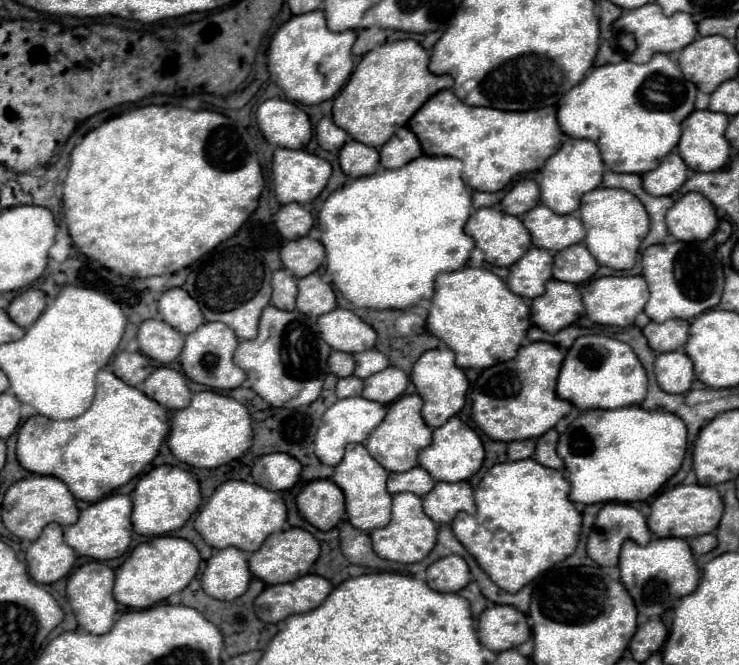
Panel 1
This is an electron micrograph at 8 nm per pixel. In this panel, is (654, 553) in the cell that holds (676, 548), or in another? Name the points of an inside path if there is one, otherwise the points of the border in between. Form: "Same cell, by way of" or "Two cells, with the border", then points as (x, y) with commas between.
Same cell, by way of (665, 551)

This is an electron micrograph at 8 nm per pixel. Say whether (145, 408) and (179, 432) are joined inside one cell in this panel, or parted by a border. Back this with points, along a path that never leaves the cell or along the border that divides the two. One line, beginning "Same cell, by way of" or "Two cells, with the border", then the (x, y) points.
Two cells, with the border (166, 443), (167, 436), (169, 434), (170, 415)

